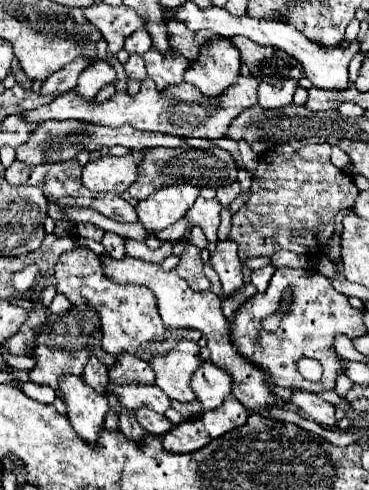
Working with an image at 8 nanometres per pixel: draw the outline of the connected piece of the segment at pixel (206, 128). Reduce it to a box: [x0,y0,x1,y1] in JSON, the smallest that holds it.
[24,76,258,138]

